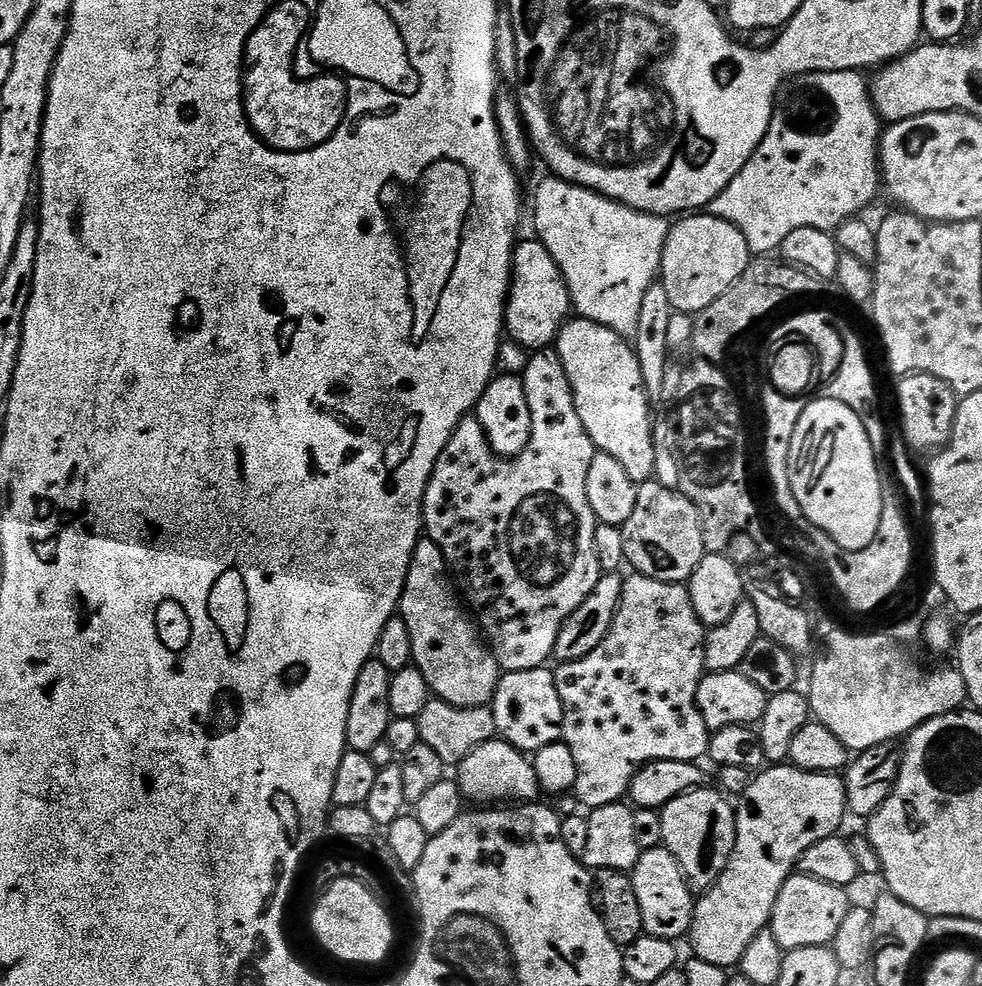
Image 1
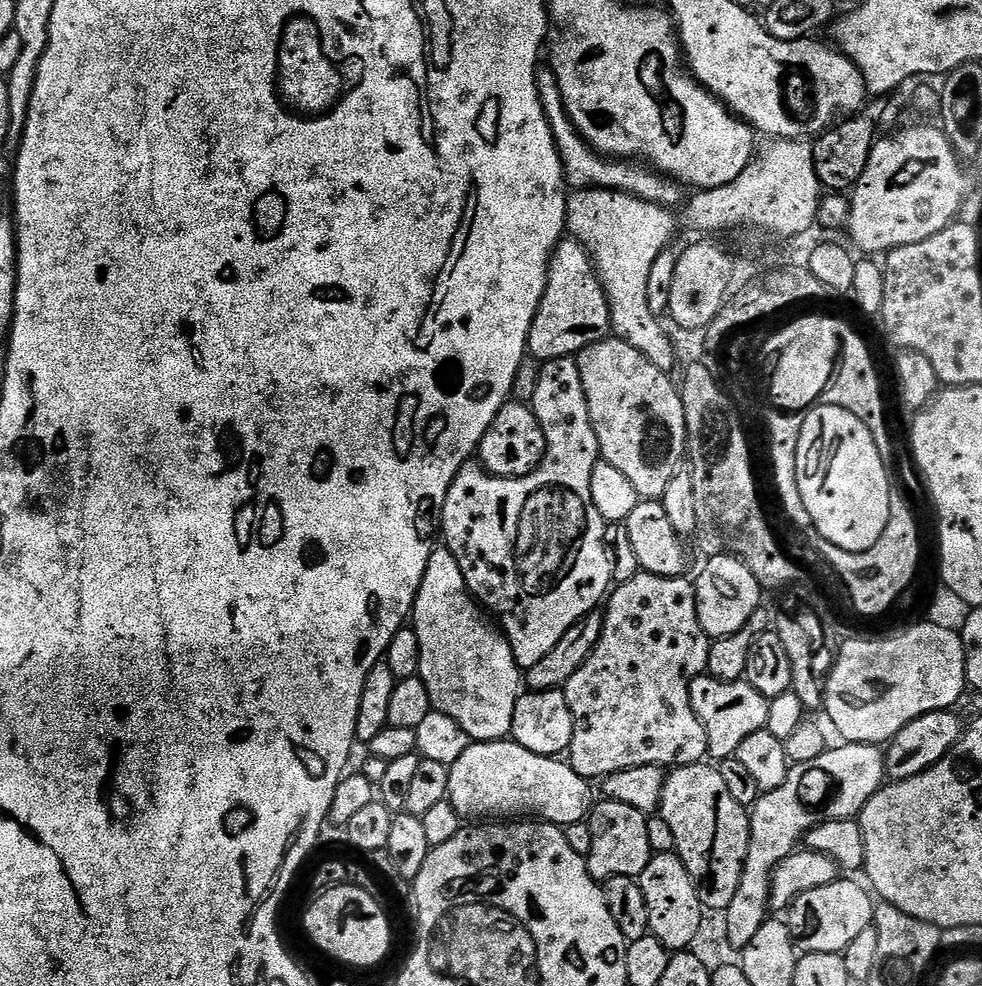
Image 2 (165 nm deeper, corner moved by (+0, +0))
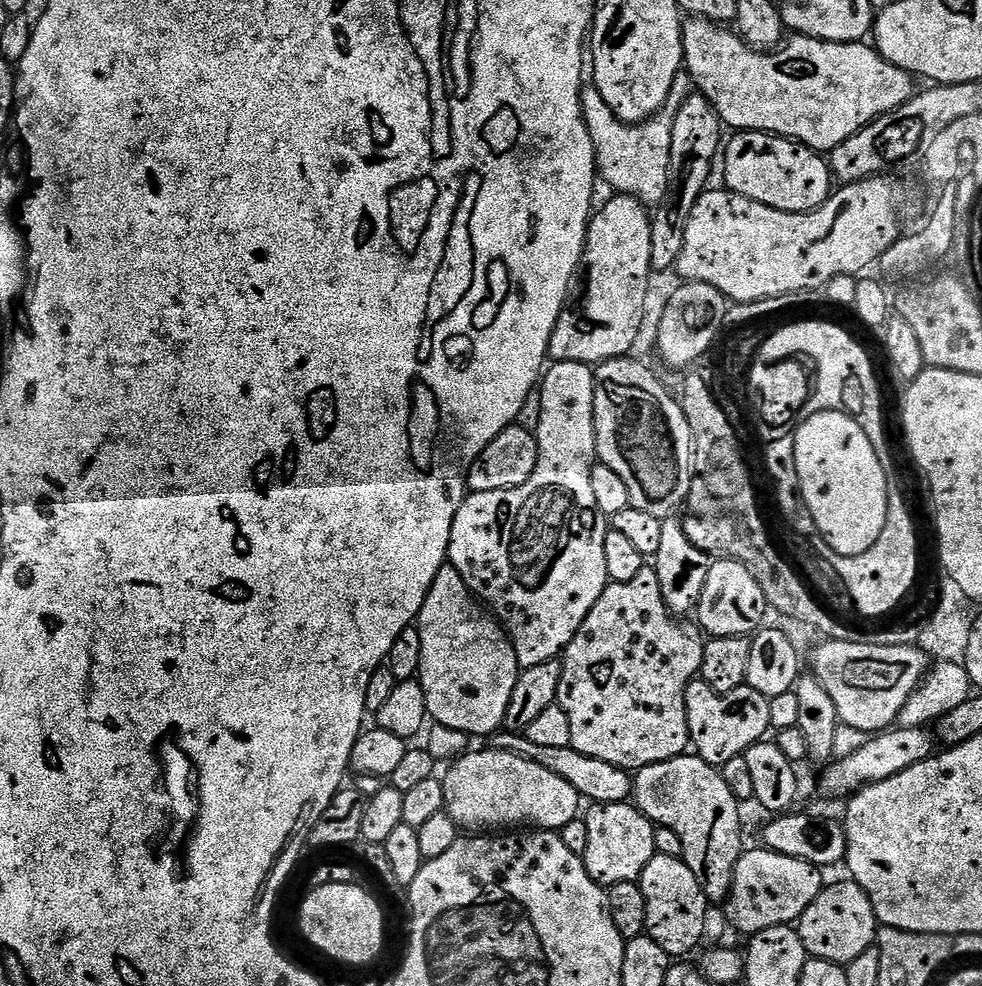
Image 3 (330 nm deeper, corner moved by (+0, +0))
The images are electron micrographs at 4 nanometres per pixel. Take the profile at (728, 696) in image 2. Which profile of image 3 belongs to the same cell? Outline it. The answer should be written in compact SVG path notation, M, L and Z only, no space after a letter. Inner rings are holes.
M699 678L688 683L684 695L688 739L695 755L708 764L717 766L738 758L755 744L761 743L772 728L769 697L758 694L758 690L747 686L729 692L719 692Z

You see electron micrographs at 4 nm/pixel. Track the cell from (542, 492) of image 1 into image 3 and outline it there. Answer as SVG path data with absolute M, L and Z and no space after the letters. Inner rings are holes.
M555 362L543 373L538 391L542 394L542 422L535 432L538 442L538 466L534 470L534 474L530 474L530 478L526 478L526 482L522 482L522 486L510 490L468 492L454 518L454 526L450 530L450 546L448 547L447 558L447 563L453 564L458 570L458 574L462 574L462 578L468 589L472 591L473 596L487 605L491 615L500 621L504 631L508 634L508 641L514 646L514 654L518 658L521 669L538 666L547 660L557 659L582 626L586 614L590 614L594 602L598 602L598 598L610 583L604 547L610 529L610 520L602 510L598 510L598 502L594 502L594 490L590 483L592 468L598 463L596 427L594 426L596 373L589 365L582 362Z

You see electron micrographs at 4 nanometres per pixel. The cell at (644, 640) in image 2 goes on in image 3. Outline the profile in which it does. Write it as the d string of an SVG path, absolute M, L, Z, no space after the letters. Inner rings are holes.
M652 566L643 567L641 572L629 581L621 584L609 583L598 598L598 602L594 602L590 614L586 614L582 626L562 653L562 682L558 686L558 694L556 695L556 704L560 706L566 714L566 718L569 719L570 746L574 750L578 750L578 754L586 754L586 758L599 758L601 762L610 762L610 766L639 770L651 764L673 760L689 751L690 741L688 739L684 695L688 689L688 683L699 677L706 636L695 623L692 625L679 624L679 622L681 621L669 611L663 600L662 586L659 585L658 574L655 567Z

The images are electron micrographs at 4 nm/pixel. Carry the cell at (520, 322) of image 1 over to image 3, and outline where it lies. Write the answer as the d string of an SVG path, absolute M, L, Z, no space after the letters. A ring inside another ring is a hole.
M619 194L610 195L604 205L588 222L586 246L582 261L584 276L584 293L576 305L565 307L564 313L554 326L554 334L550 338L548 355L555 362L582 362L589 366L599 366L608 360L618 360L629 355L642 326L643 310L647 280L652 274L650 262L650 234L652 233L652 216L648 205L636 196Z

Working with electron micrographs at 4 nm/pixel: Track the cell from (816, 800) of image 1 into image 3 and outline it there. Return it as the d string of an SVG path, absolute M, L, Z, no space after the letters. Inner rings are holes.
M893 726L887 731L877 732L871 738L865 739L863 746L856 753L829 763L821 771L825 772L820 776L820 788L828 796L851 797L865 784L877 784L914 766L920 760L929 760L934 755L932 740L934 744L933 733L927 727L906 729Z

